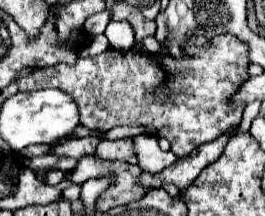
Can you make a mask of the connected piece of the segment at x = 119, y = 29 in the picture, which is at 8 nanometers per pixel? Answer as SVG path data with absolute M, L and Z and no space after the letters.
M129 20L109 22L105 36L113 48L133 48L133 26Z

